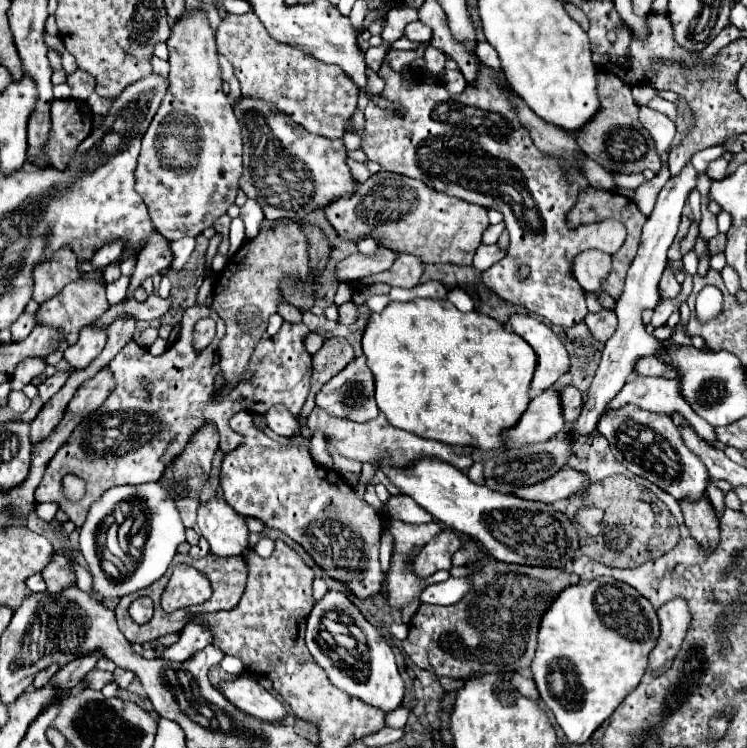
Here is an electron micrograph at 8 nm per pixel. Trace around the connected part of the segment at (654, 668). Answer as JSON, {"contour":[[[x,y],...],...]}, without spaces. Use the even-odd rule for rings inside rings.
{"contour":[[[673,598],[657,610],[657,616],[661,624],[661,636],[649,654],[649,666],[645,674],[659,672],[669,660],[675,658],[689,624],[689,608],[683,598]]]}

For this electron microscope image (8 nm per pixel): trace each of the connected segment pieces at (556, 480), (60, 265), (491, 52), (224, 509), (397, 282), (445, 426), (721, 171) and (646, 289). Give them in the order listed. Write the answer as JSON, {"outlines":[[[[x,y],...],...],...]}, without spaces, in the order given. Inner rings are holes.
{"outlines":[[[[559,470],[557,474],[553,474],[553,478],[547,478],[545,482],[539,482],[533,486],[521,486],[521,490],[517,490],[517,496],[525,500],[553,504],[561,498],[569,498],[581,492],[587,484],[589,480],[577,470]]],[[[61,250],[55,254],[53,260],[41,262],[35,266],[35,288],[33,300],[47,302],[49,298],[57,296],[69,282],[81,278],[81,270],[77,268],[77,258],[69,250]]],[[[479,42],[477,44],[477,58],[479,58],[481,64],[487,64],[491,68],[499,68],[501,66],[495,48],[491,44],[487,44],[487,42]]],[[[211,498],[199,506],[197,526],[201,536],[207,538],[211,554],[215,558],[229,558],[247,550],[247,526],[241,514],[237,514],[225,500]]],[[[401,254],[397,256],[397,260],[393,262],[393,266],[385,272],[361,278],[361,284],[375,284],[375,282],[385,282],[389,286],[401,286],[401,288],[413,288],[421,282],[421,274],[423,274],[425,264],[421,264],[417,260],[417,256],[407,256]]],[[[415,298],[411,302],[391,302],[383,312],[379,312],[379,314],[371,312],[365,332],[363,332],[363,352],[367,356],[367,366],[375,376],[377,406],[387,416],[389,424],[393,424],[395,428],[401,428],[405,432],[413,432],[421,438],[439,440],[439,442],[451,444],[451,446],[471,446],[471,448],[479,448],[479,450],[497,450],[503,446],[501,430],[515,426],[517,420],[521,418],[521,414],[525,412],[525,408],[529,404],[529,382],[533,378],[535,364],[537,364],[537,356],[533,354],[533,350],[529,350],[529,344],[523,338],[517,338],[517,334],[509,332],[497,320],[489,318],[487,314],[475,312],[475,310],[461,312],[449,300],[429,300],[429,298]]],[[[717,158],[717,160],[709,162],[707,174],[709,174],[709,178],[713,178],[713,180],[725,178],[725,176],[727,176],[727,160],[725,160],[725,158]]],[[[685,164],[685,168],[681,170],[681,174],[675,176],[675,178],[671,178],[663,186],[663,190],[659,192],[657,204],[655,204],[651,216],[647,218],[647,224],[643,226],[643,236],[641,236],[639,252],[637,252],[637,256],[635,256],[635,260],[633,260],[633,264],[631,264],[631,268],[627,272],[625,290],[623,290],[623,294],[621,294],[621,298],[617,300],[617,306],[615,306],[615,314],[619,318],[619,326],[617,326],[615,334],[605,342],[601,364],[599,364],[599,368],[595,372],[595,378],[591,382],[591,388],[589,388],[589,394],[587,394],[585,406],[581,408],[579,418],[567,428],[567,434],[573,440],[587,438],[593,432],[593,428],[599,422],[599,416],[605,412],[609,400],[615,398],[617,392],[625,386],[625,382],[627,382],[629,374],[635,370],[635,364],[637,364],[639,358],[658,355],[665,349],[657,338],[653,338],[651,334],[645,332],[641,314],[643,314],[643,310],[647,306],[649,308],[657,306],[657,284],[659,284],[663,268],[667,264],[667,248],[673,244],[679,220],[681,220],[681,212],[683,212],[683,206],[685,206],[685,200],[687,200],[689,192],[695,186],[697,186],[697,172],[695,172],[695,168],[691,164]]]]}

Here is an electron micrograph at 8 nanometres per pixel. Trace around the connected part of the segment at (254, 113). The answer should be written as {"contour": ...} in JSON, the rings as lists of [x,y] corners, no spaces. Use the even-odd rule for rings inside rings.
{"contour":[[[241,96],[233,110],[245,128],[243,178],[239,180],[239,188],[251,200],[265,204],[267,220],[293,218],[299,222],[315,208],[323,208],[331,200],[355,192],[355,182],[345,164],[347,148],[343,140],[309,134],[287,114],[273,110],[269,102],[261,102],[259,98]]]}

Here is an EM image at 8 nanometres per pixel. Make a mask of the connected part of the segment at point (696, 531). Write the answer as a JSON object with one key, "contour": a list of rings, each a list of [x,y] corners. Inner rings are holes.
{"contour":[[[703,494],[697,502],[679,502],[679,504],[691,536],[707,550],[715,548],[719,542],[719,520],[709,498]]]}

